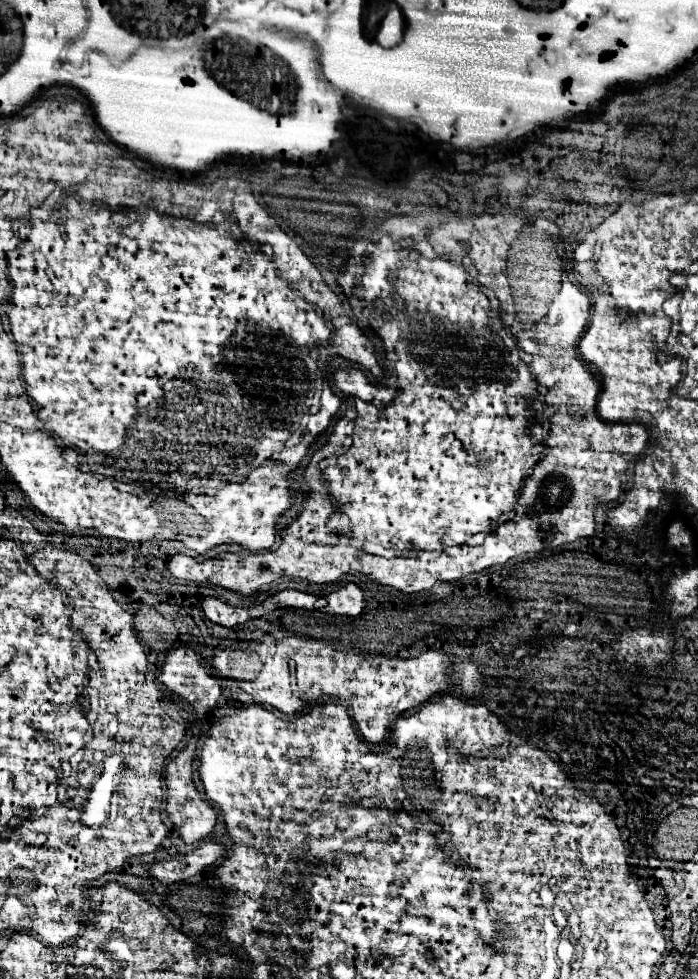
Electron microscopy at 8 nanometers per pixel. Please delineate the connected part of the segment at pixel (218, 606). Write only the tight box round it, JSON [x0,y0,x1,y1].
[201,596,253,628]

